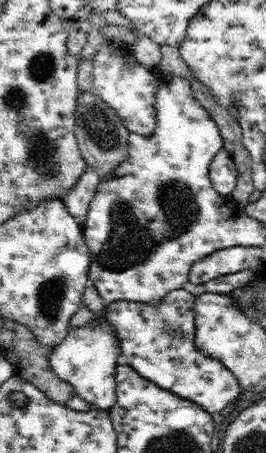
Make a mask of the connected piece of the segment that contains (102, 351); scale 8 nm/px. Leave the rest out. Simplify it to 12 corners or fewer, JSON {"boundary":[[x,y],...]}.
{"boundary":[[104,313],[70,328],[49,365],[93,410],[116,402],[121,346]]}

